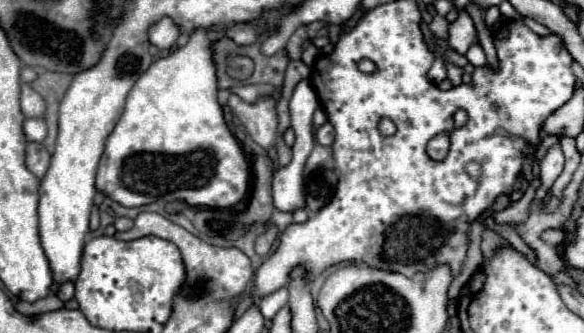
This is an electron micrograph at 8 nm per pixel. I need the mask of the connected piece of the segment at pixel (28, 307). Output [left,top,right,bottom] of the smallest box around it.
[16,294,64,314]

